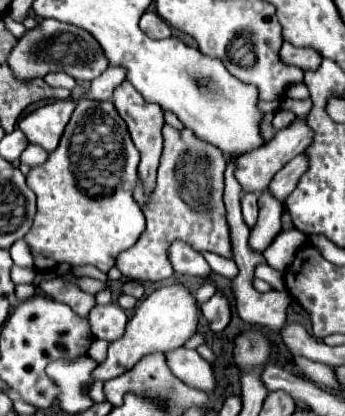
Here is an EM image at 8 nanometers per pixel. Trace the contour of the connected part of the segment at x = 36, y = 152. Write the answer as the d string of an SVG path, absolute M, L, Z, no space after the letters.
M29 144L21 154L21 164L27 164L27 166L35 166L45 160L47 160L47 152L43 146L37 146L37 144Z

